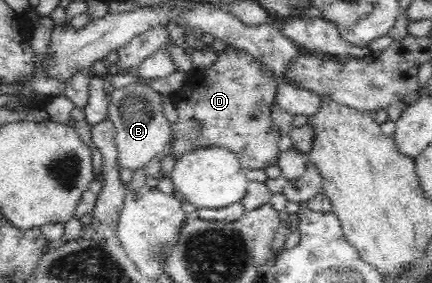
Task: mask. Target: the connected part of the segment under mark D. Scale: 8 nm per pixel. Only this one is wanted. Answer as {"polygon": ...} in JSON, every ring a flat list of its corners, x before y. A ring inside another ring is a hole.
{"polygon":[[228,45,218,53,218,59,207,70,193,72,185,84,172,98,178,112,177,120,172,124,172,153,179,160,186,152,211,146,225,148,237,155,241,168,247,170,265,170,278,163,279,131,273,126,271,106,276,97,279,79,277,75,253,55]]}

